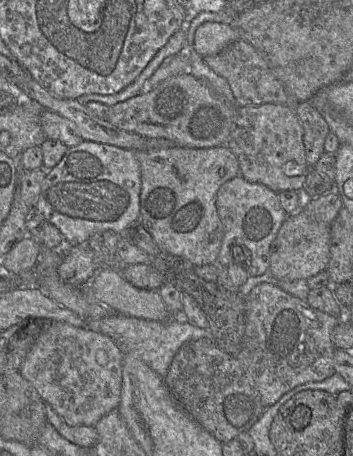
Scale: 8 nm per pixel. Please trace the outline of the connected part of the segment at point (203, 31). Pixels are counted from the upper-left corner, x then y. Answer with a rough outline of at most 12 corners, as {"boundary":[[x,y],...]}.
{"boundary":[[205,22],[193,47],[201,57],[218,54],[239,35],[229,24]]}

